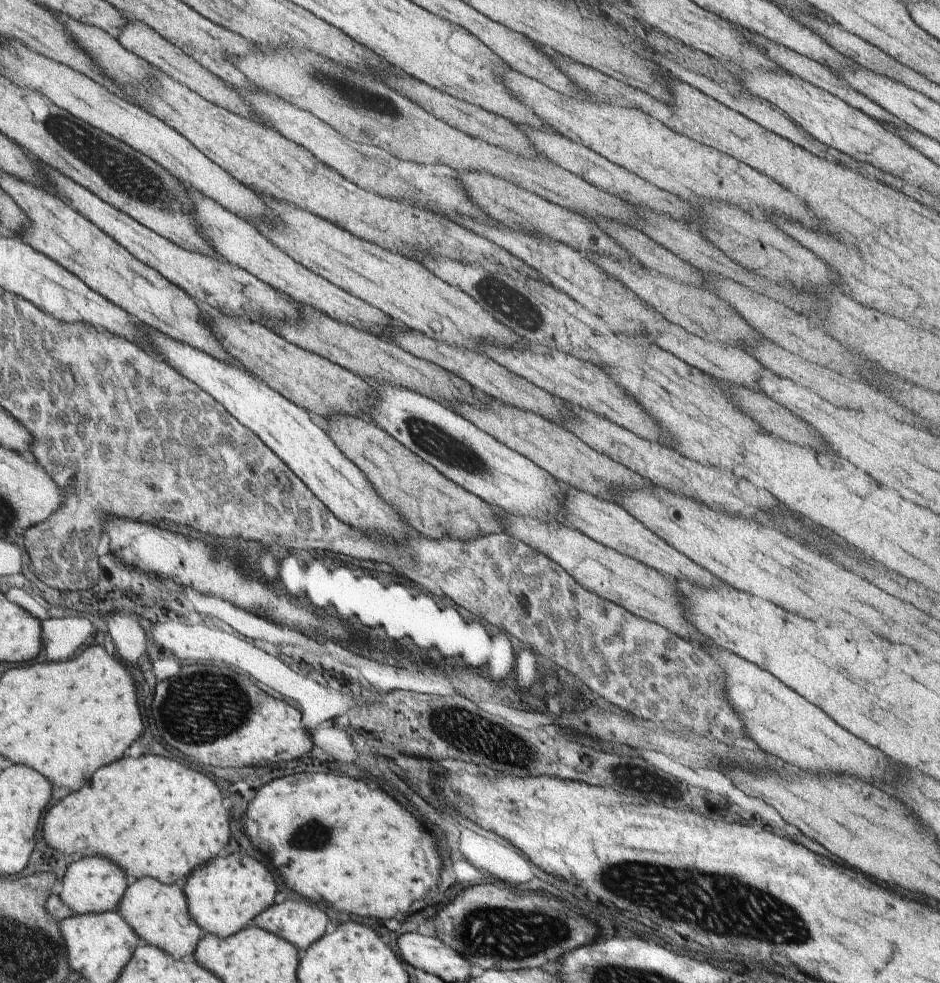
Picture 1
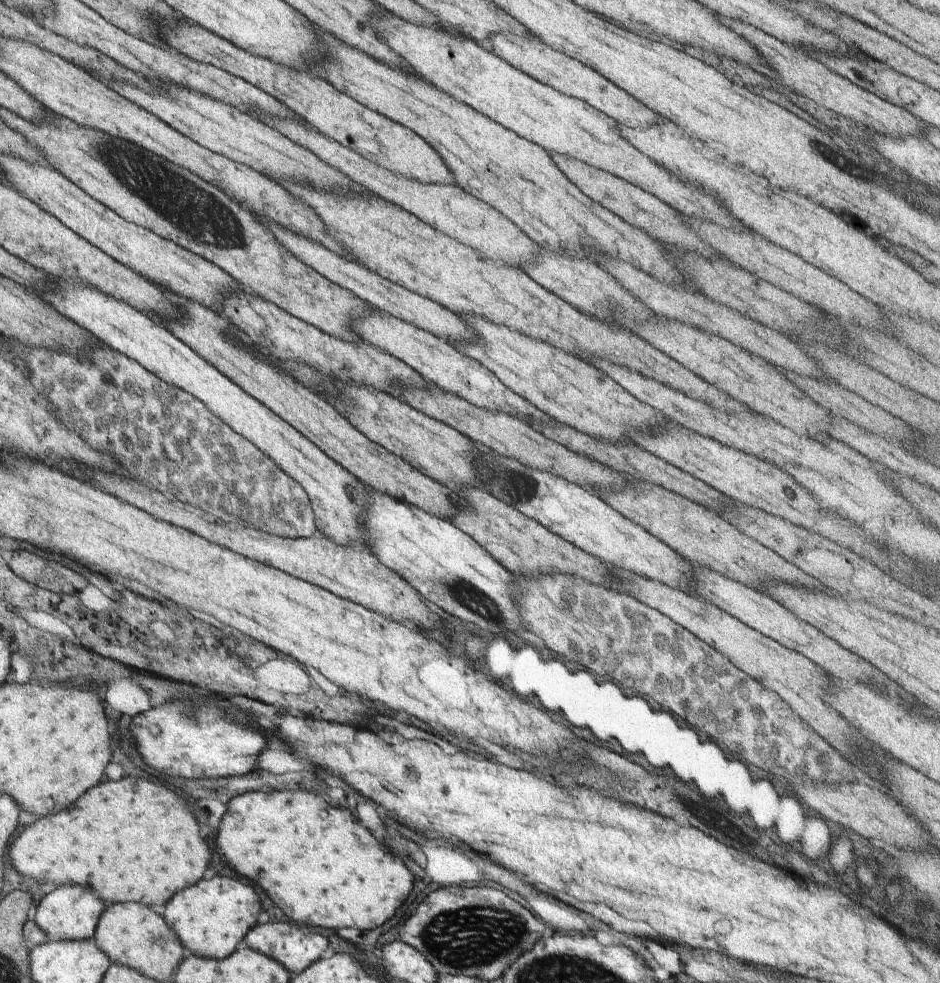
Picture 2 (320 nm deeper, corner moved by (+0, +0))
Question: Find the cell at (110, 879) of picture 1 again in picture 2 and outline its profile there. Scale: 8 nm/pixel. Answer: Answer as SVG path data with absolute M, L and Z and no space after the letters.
M60 885L41 898L34 916L34 922L50 941L88 940L95 936L96 924L104 910L102 899L91 889L78 885Z

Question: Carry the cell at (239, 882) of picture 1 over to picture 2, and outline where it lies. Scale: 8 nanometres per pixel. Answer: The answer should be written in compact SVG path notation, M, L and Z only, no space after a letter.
M217 875L179 891L159 909L187 953L216 960L225 959L236 950L248 931L256 926L261 911L260 898L250 884Z

